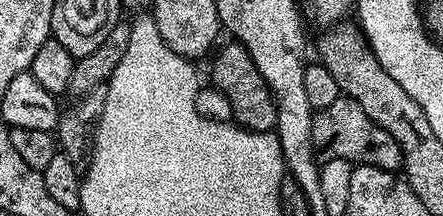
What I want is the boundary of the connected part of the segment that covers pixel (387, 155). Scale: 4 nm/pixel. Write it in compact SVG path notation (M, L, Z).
M344 94L331 103L331 106L327 106L314 115L311 142L313 151L321 162L331 158L343 158L354 166L366 164L388 172L397 172L403 164L399 142L395 142L395 138L391 138L391 134L387 134L383 126L371 122L371 118L367 118L367 113L364 112L363 106L359 106L359 102L355 102Z

